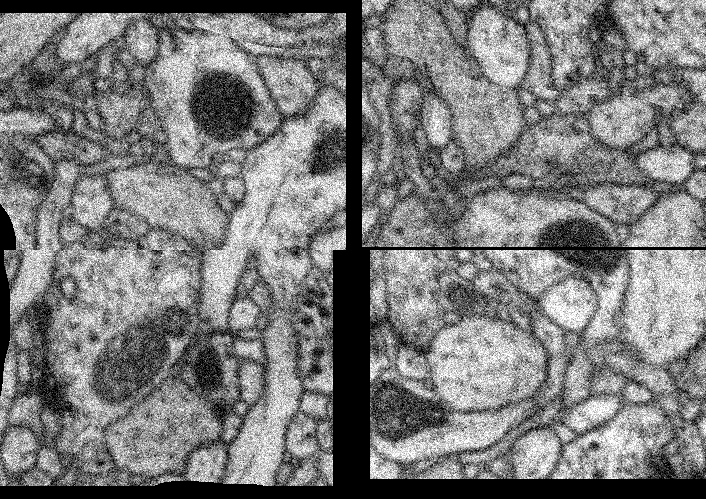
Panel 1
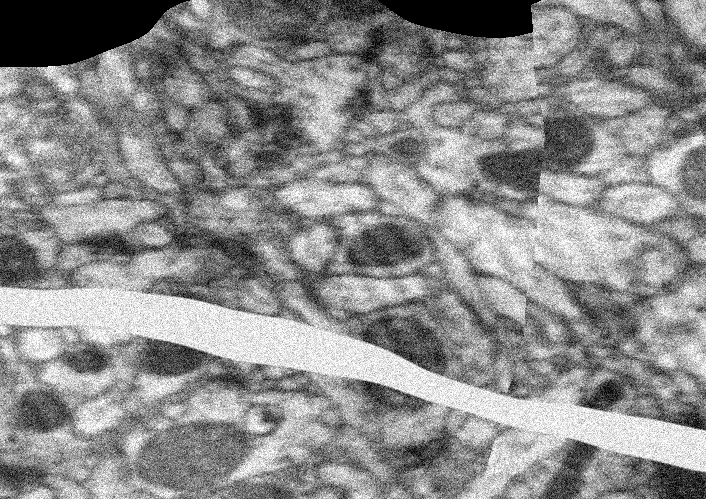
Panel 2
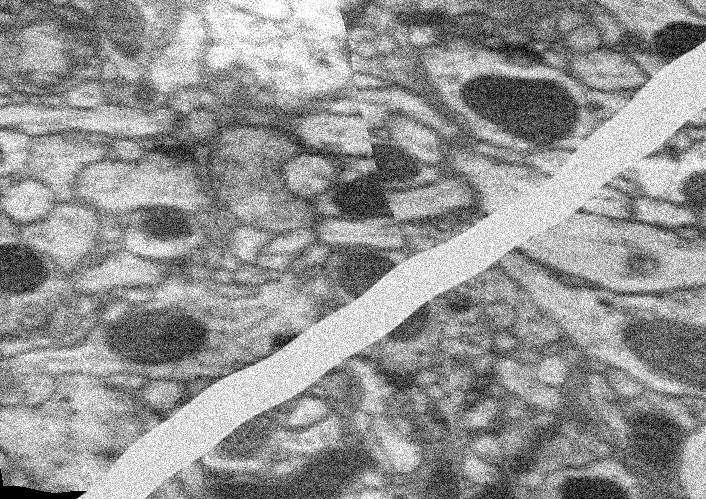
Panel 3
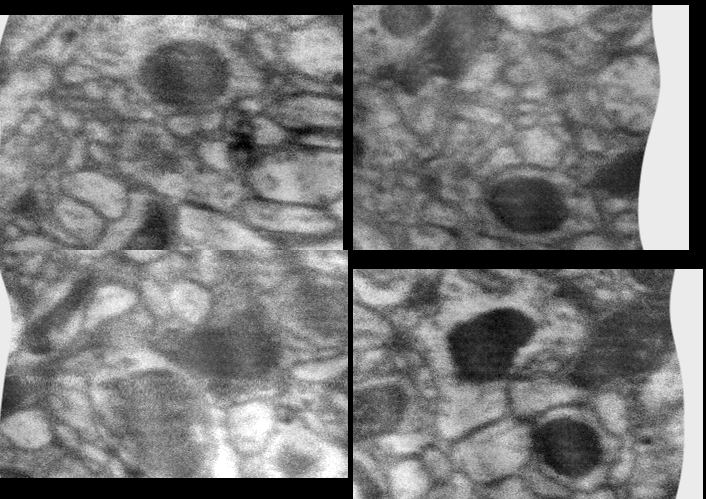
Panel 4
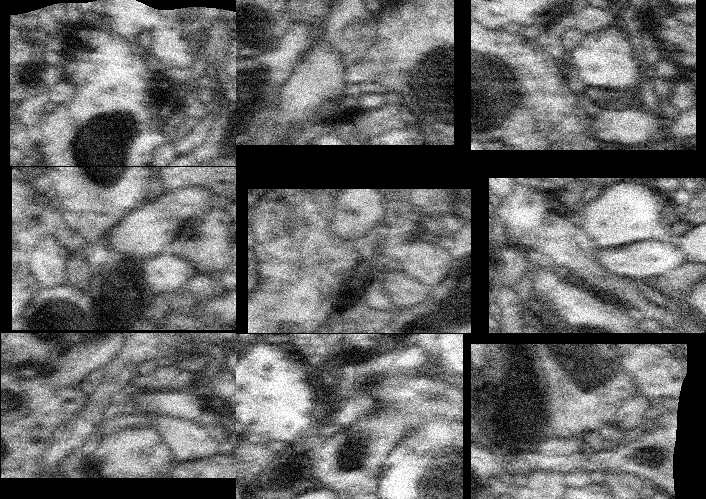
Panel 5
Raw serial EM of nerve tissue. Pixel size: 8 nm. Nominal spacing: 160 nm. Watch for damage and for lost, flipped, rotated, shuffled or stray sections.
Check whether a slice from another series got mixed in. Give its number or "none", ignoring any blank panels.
1

